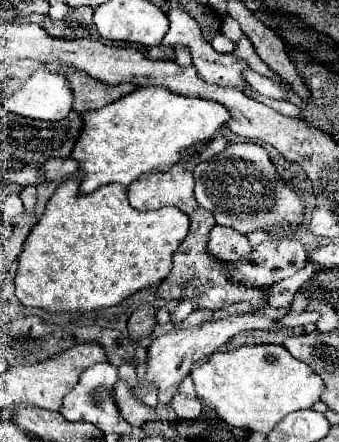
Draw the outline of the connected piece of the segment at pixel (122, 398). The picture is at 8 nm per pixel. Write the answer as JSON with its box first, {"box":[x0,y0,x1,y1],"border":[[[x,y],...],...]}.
{"box":[115,380,159,426],"border":[[[119,380],[115,386],[115,398],[117,406],[121,410],[121,416],[131,424],[131,426],[143,426],[147,422],[159,420],[159,414],[155,408],[145,406],[131,394],[131,386],[125,380]]]}

